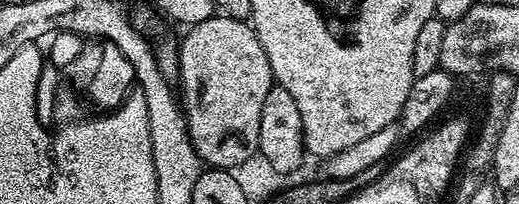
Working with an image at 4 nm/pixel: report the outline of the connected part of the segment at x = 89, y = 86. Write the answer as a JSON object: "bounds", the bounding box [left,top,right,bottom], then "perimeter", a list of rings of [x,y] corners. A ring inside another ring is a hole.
{"bounds":[30,60,144,140],"perimeter":[[[44,60],[36,68],[34,73],[34,102],[30,107],[34,112],[34,122],[38,123],[46,139],[56,140],[56,136],[62,135],[73,126],[85,126],[86,123],[98,122],[98,119],[111,118],[114,114],[133,109],[144,98],[144,90],[138,79],[134,79],[126,86],[124,94],[114,104],[102,104],[94,96],[94,82],[100,74],[98,62],[90,60],[77,60],[70,63],[58,63],[53,60]],[[46,118],[46,122],[42,122]]]}

